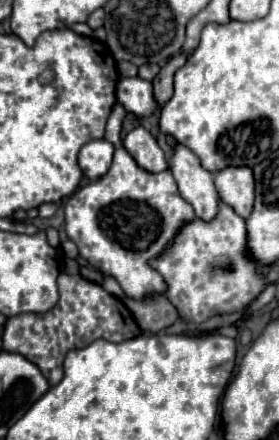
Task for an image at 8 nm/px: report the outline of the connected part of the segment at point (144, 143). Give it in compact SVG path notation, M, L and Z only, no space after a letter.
M136 126L132 132L126 134L124 148L138 162L138 166L148 170L148 172L162 172L162 170L168 168L164 152L160 150L158 142L142 126Z

